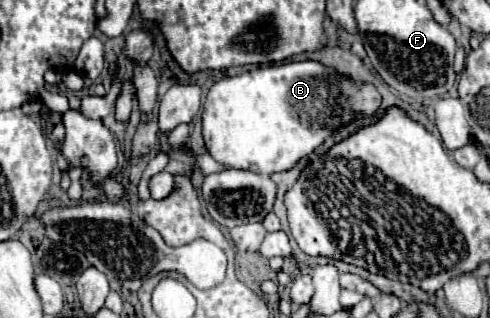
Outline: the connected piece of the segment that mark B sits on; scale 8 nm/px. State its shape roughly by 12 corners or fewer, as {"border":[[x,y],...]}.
{"border":[[321,62],[215,82],[203,138],[229,168],[291,170],[381,94]]}

